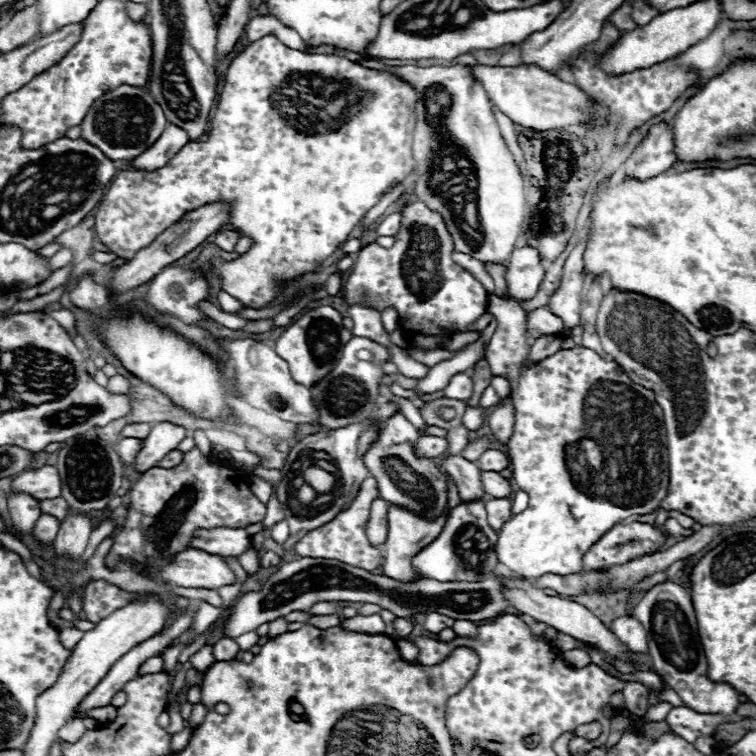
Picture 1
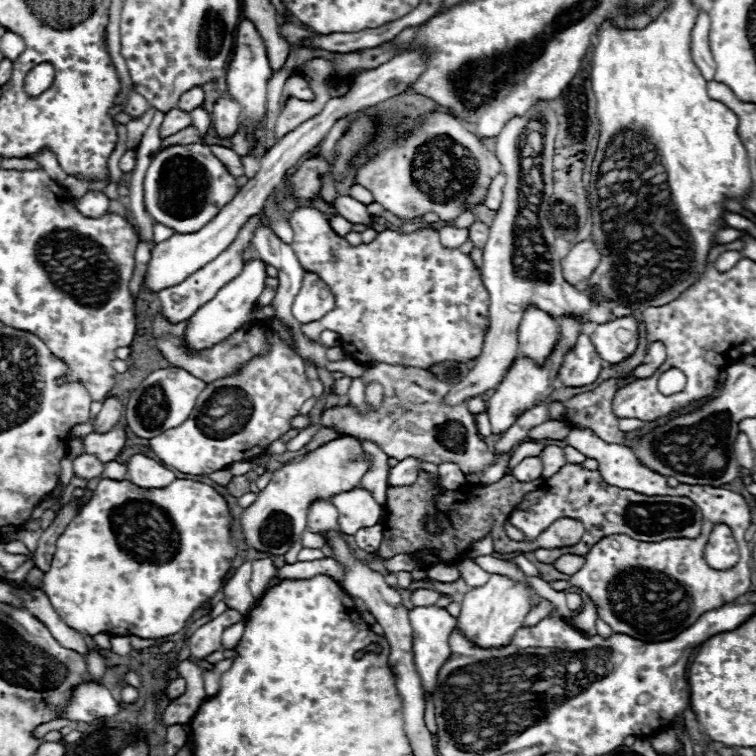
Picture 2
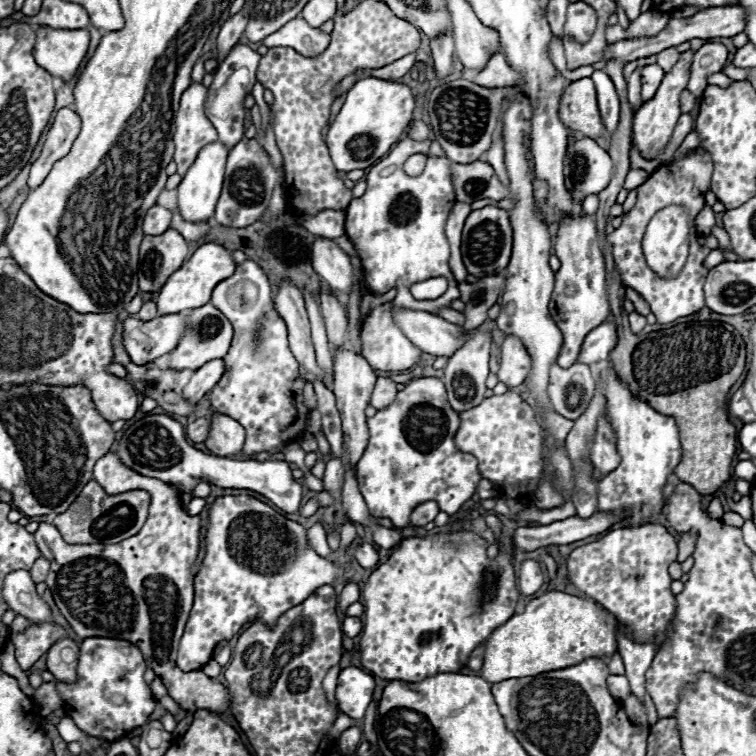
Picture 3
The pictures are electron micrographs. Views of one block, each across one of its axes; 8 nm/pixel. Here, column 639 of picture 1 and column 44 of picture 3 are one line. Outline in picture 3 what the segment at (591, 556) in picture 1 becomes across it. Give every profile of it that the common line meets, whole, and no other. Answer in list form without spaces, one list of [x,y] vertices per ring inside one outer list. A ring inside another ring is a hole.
[[[108,452],[96,462],[94,480],[98,480],[98,484],[108,494],[128,492],[132,488],[150,492],[152,504],[150,504],[148,522],[142,526],[142,530],[136,536],[126,538],[124,542],[118,542],[118,544],[68,544],[62,540],[56,526],[40,522],[38,530],[34,532],[34,538],[38,548],[48,550],[46,556],[52,566],[50,566],[46,584],[54,596],[56,606],[60,608],[60,612],[64,614],[64,618],[68,620],[68,624],[74,628],[74,632],[80,638],[92,638],[92,636],[118,638],[138,646],[144,654],[146,664],[162,678],[164,686],[168,688],[168,694],[180,704],[180,708],[188,712],[210,710],[222,716],[232,706],[228,690],[220,682],[214,682],[210,676],[206,676],[202,670],[180,672],[180,668],[176,666],[176,648],[178,648],[184,624],[188,620],[188,612],[192,608],[192,598],[194,598],[194,588],[192,588],[194,574],[190,572],[190,566],[196,560],[200,550],[202,516],[188,516],[188,512],[180,504],[180,494],[170,484],[160,482],[156,478],[140,478],[140,474],[136,474],[134,470],[128,470],[128,466],[120,462],[116,452]]]

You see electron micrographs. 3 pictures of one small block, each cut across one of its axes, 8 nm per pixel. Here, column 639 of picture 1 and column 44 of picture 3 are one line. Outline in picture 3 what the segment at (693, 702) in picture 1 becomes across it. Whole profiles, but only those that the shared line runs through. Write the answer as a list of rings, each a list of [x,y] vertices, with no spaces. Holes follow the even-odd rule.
[[[14,570],[4,580],[2,596],[8,602],[10,610],[26,616],[30,622],[52,622],[50,608],[36,594],[36,584],[30,578],[28,570]]]

